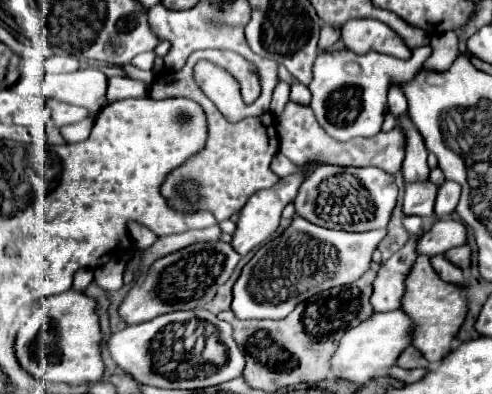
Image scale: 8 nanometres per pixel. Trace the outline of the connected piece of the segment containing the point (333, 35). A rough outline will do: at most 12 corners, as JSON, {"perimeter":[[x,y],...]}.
{"perimeter":[[331,24],[321,26],[319,52],[331,48],[341,30]]}

